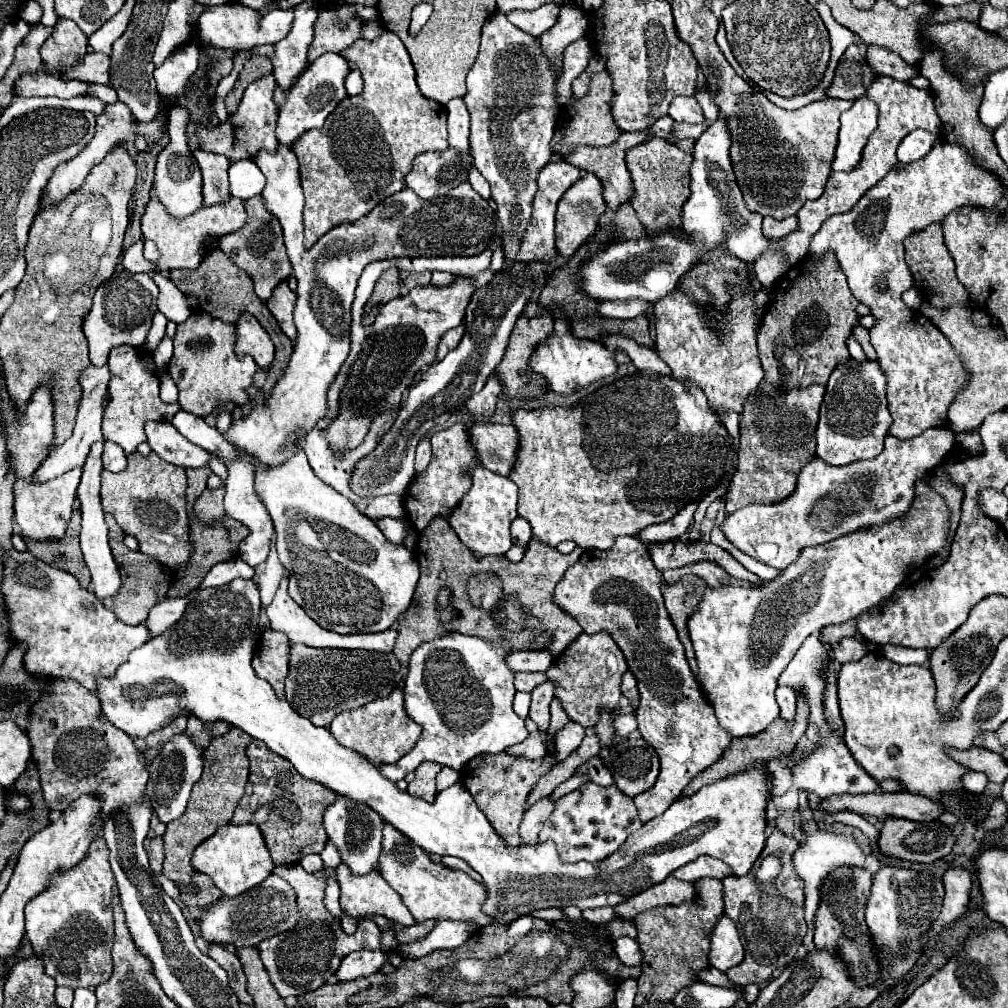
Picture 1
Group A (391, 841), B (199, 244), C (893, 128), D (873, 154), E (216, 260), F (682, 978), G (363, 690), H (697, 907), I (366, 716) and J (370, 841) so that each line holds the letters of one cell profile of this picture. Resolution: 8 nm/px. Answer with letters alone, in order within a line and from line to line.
A
B
C D
E
F H
G
I
J

